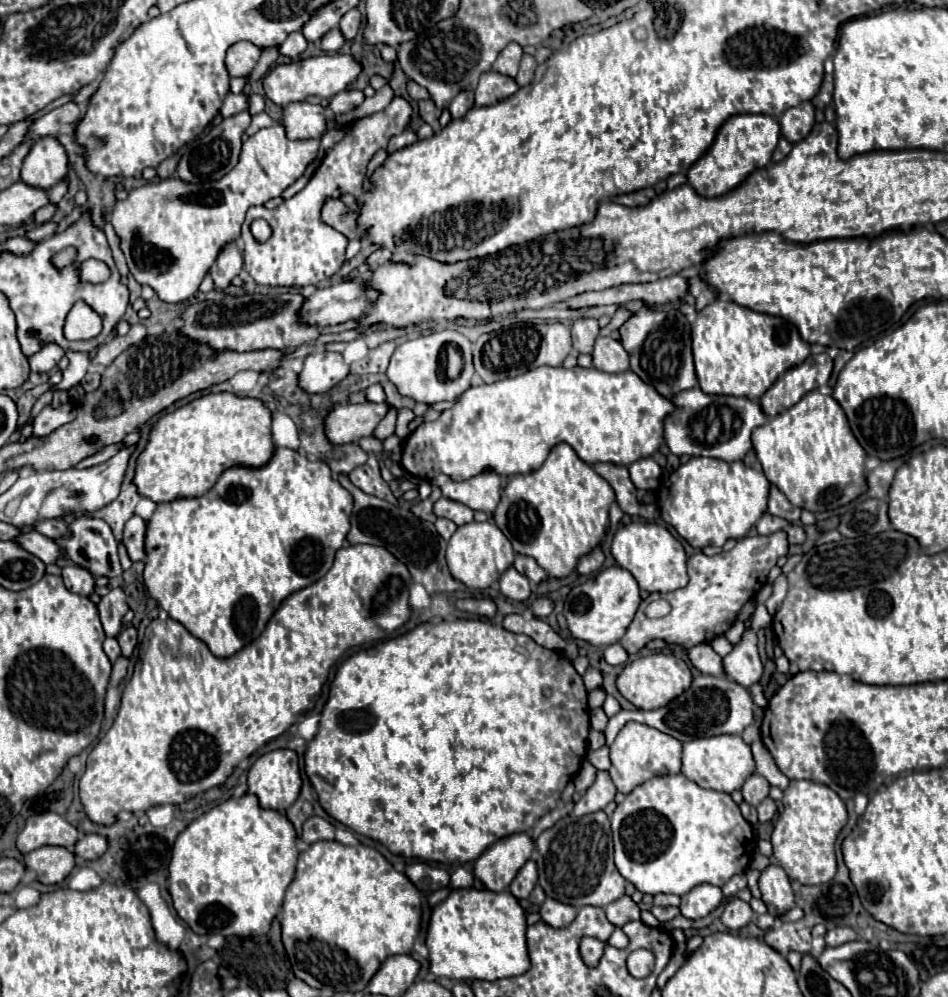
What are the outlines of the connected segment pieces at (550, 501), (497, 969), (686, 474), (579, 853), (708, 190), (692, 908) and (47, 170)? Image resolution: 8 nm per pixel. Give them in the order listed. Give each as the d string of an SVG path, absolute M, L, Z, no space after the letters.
M559 443L553 447L547 461L537 471L531 471L527 475L513 475L509 479L507 487L503 489L499 507L493 513L493 519L503 535L511 541L515 553L533 557L551 577L567 577L575 569L579 557L587 555L599 545L609 521L609 505L613 501L615 493L611 485L587 463L583 463L567 443Z
M455 889L445 901L437 903L427 927L425 945L429 949L429 971L435 977L457 981L503 979L523 975L529 969L525 945L525 911L509 891L493 893Z
M691 457L685 465L673 471L659 489L659 509L665 523L669 523L691 547L703 549L707 545L723 547L727 539L743 539L749 529L767 511L769 481L761 471L747 467L743 461L721 461L713 457Z
M603 811L575 817L565 815L537 837L533 861L539 869L539 885L545 895L581 909L585 905L607 907L625 893L625 879L613 863L613 841L609 817Z
M757 113L757 115L733 115L729 117L723 127L719 129L715 143L709 147L709 151L691 165L687 179L689 185L703 197L719 197L735 187L739 187L753 171L763 169L779 143L781 127L775 117Z
M703 883L699 887L693 887L689 893L685 893L681 897L681 915L687 919L703 919L707 917L711 911L715 911L723 901L723 891L721 887Z
M41 137L31 143L21 167L21 181L33 187L51 189L67 173L67 161L67 153L55 137Z

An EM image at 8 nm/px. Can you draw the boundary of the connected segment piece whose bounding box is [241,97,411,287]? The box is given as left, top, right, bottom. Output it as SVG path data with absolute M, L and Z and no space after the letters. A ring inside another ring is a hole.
M395 97L387 109L373 113L369 117L357 119L349 135L345 135L345 139L339 141L325 155L315 175L295 197L285 199L275 209L251 207L247 211L245 223L241 227L243 267L255 279L255 283L281 285L281 287L305 287L305 285L315 285L323 279L329 279L339 271L339 267L345 261L347 237L321 221L319 213L321 213L323 201L327 197L339 197L341 193L353 193L355 197L361 195L369 159L375 155L377 149L387 147L393 135L407 129L409 119L411 119L411 105L405 99ZM259 217L263 217L273 227L273 235L265 243L257 243L249 231L251 221Z

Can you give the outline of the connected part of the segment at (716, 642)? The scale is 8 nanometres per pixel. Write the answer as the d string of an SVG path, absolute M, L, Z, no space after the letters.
M724 635L715 637L715 639L710 642L710 645L721 657L729 654L733 649L733 645L728 642Z

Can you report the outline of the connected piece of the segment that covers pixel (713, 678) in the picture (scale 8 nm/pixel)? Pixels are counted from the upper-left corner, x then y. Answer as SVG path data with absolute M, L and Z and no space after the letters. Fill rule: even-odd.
M699 675L693 679L691 687L683 691L679 697L675 697L669 705L653 709L653 711L641 711L641 709L623 711L621 709L617 715L609 719L607 727L625 727L625 723L629 721L655 727L661 733L667 733L681 743L699 739L699 737L725 735L725 733L741 735L743 729L753 723L753 699L745 687L741 687L735 681L729 681L725 675ZM705 727L707 727L707 733L705 733Z

